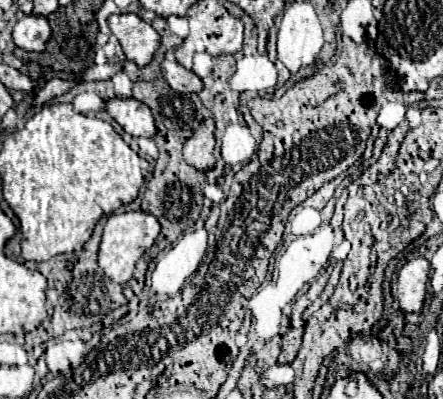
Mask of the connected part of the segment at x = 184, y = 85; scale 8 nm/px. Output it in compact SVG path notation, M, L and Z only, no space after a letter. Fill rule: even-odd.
M164 59L162 73L164 73L164 79L168 81L168 85L178 93L200 93L204 89L204 83L200 81L200 77L196 73L184 69L174 59Z

